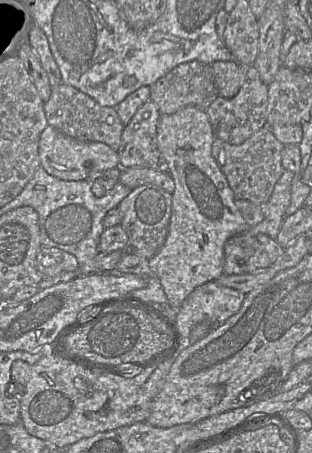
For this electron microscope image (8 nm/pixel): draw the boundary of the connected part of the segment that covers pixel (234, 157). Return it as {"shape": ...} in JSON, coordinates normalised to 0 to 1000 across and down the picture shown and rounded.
{"shape":[[[846,278],[769,320],[724,316],[696,302],[679,318],[679,342],[721,386],[756,439],[849,453],[910,373],[901,342],[910,320],[859,278]]]}

